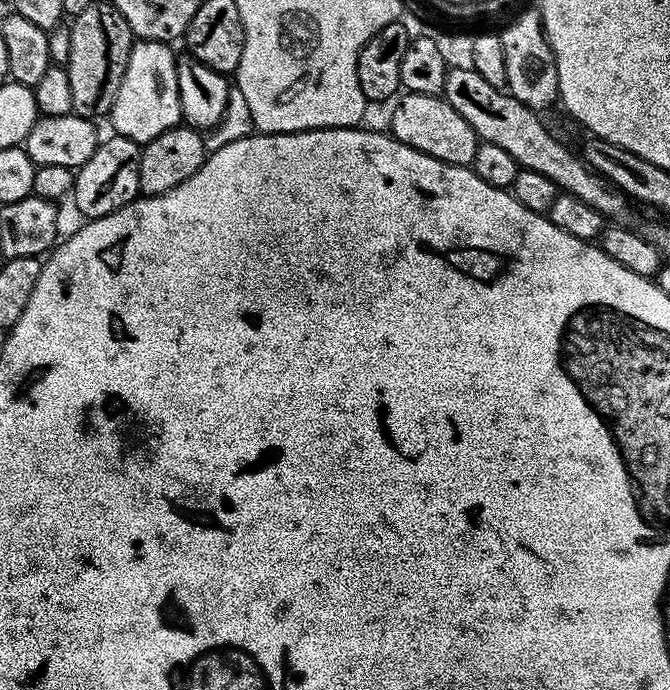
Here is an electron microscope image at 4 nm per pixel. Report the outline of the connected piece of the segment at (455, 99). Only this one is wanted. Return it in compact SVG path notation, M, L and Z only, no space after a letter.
M471 66L464 68L449 67L444 83L443 98L470 126L474 126L474 134L481 141L494 146L502 146L510 158L526 170L534 170L554 182L562 192L574 194L574 198L582 198L586 206L594 206L605 221L627 225L630 201L623 192L613 188L608 181L597 176L579 155L576 156L540 121L541 113L535 108L527 108L518 98L514 98L503 88L490 86L482 74L478 74Z

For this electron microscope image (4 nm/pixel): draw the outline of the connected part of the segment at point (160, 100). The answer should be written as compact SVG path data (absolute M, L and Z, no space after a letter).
M141 40L133 43L130 62L126 62L124 84L118 86L110 121L115 135L125 136L141 146L149 144L158 134L181 123L178 98L177 53L172 53L167 43L159 40Z

